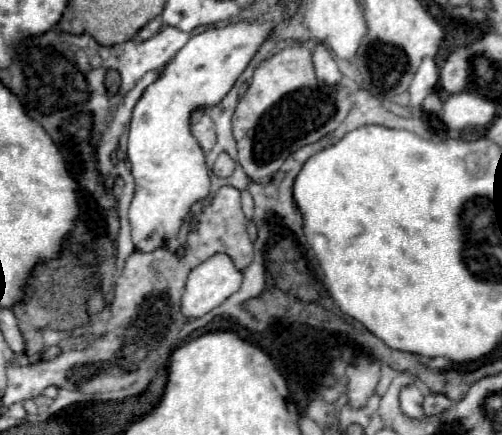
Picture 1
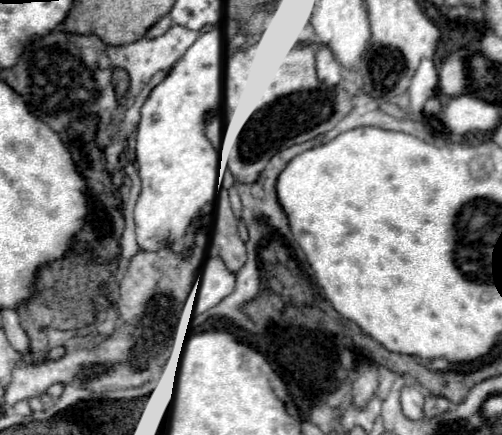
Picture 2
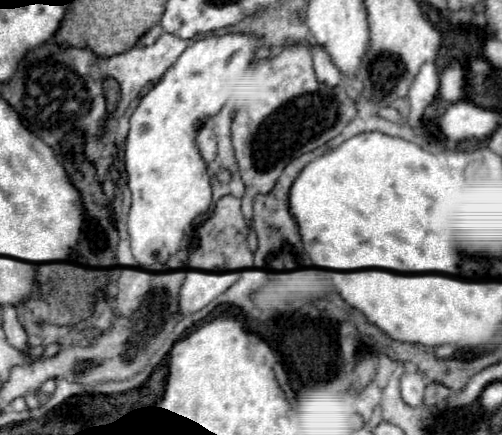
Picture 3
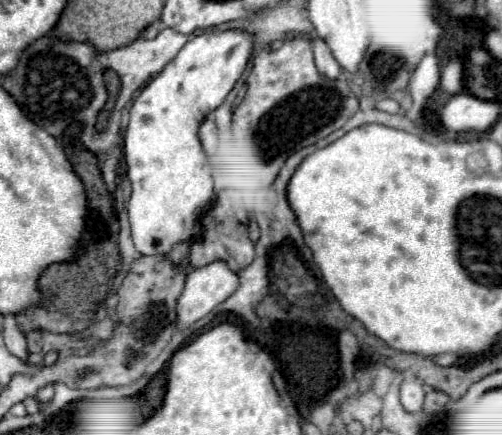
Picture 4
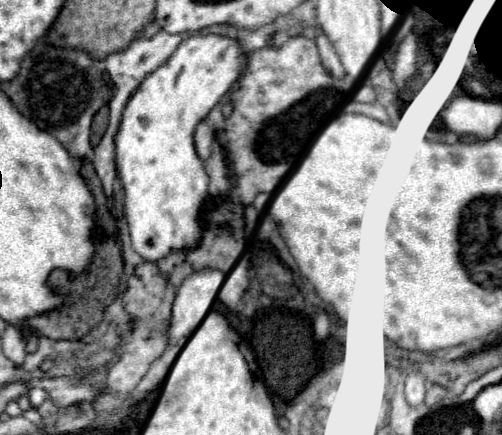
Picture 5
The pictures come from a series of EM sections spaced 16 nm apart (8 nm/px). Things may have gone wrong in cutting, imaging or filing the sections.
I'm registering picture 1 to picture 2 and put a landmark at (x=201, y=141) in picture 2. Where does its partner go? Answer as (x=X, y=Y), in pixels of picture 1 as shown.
(x=190, y=140)

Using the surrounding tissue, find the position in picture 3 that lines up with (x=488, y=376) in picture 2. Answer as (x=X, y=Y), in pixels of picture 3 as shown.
(x=489, y=364)

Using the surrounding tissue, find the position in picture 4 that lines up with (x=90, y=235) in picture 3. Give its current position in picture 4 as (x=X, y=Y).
(x=91, y=224)

